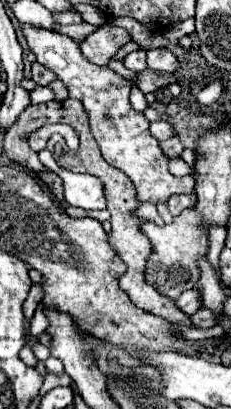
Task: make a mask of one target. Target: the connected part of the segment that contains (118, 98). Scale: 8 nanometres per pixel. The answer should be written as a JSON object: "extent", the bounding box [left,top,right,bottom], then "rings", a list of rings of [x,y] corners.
{"extent":[22,25,194,203],"rings":[[[22,25],[22,31],[38,63],[58,75],[72,99],[82,101],[90,119],[90,131],[102,151],[102,157],[108,165],[118,167],[130,177],[136,187],[138,201],[158,203],[168,201],[170,195],[194,193],[194,175],[176,177],[168,171],[170,159],[162,153],[160,141],[150,133],[150,121],[142,113],[134,111],[130,103],[130,81],[116,75],[108,67],[98,67],[84,59],[78,43],[74,43],[68,35],[30,25]]]}

